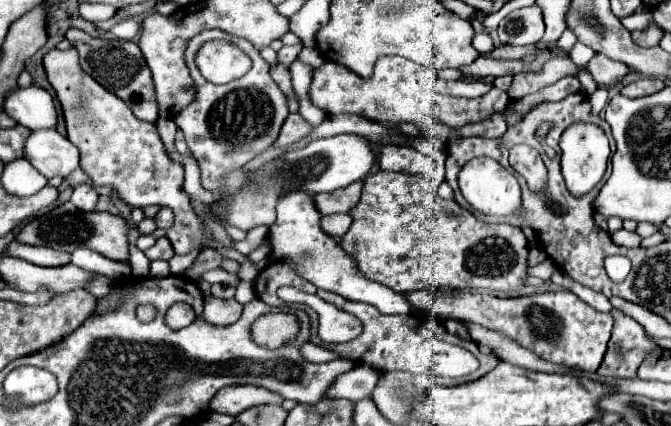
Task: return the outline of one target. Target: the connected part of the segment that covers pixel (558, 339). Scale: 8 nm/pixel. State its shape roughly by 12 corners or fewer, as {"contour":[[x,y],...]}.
{"contour":[[570,290],[520,298],[408,294],[548,362],[602,364],[614,324]]}

